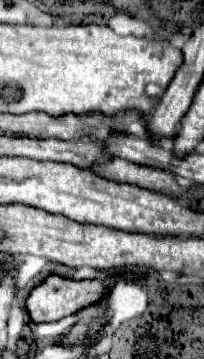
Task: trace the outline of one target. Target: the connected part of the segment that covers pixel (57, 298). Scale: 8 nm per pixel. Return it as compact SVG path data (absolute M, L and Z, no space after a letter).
M47 276L39 286L35 286L27 298L27 312L35 324L55 322L75 310L87 306L87 302L99 300L99 290L103 286L113 288L115 278L107 280L71 280L61 276Z

